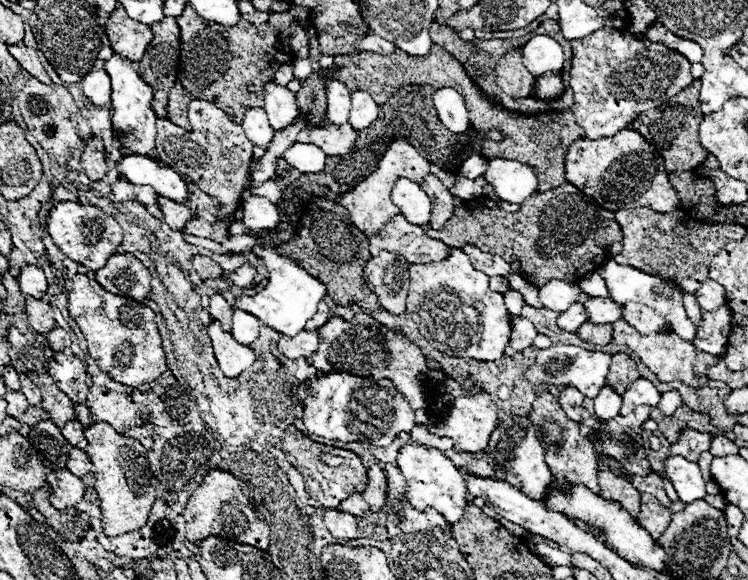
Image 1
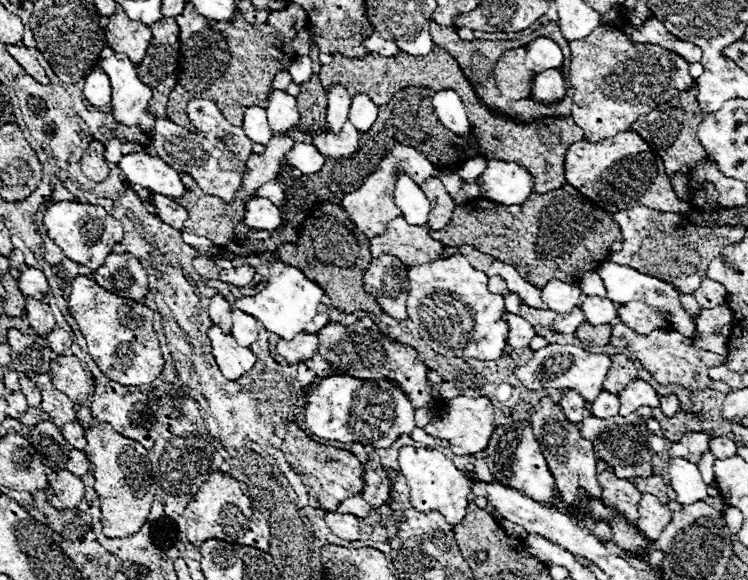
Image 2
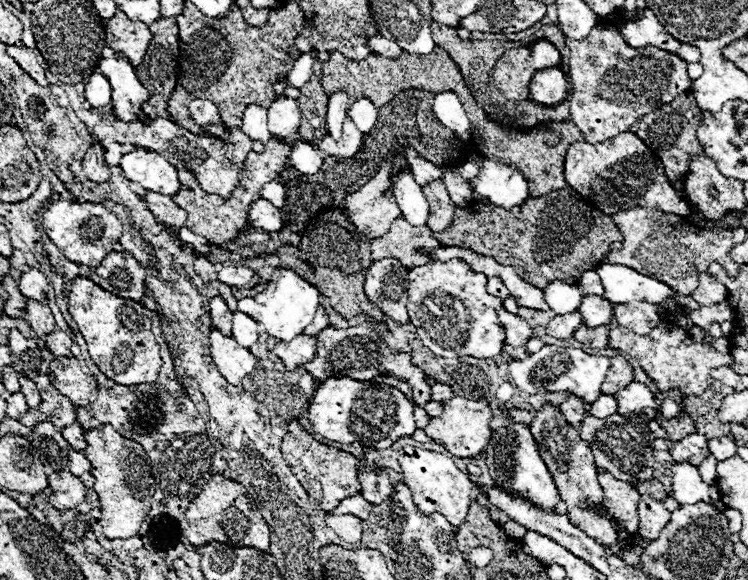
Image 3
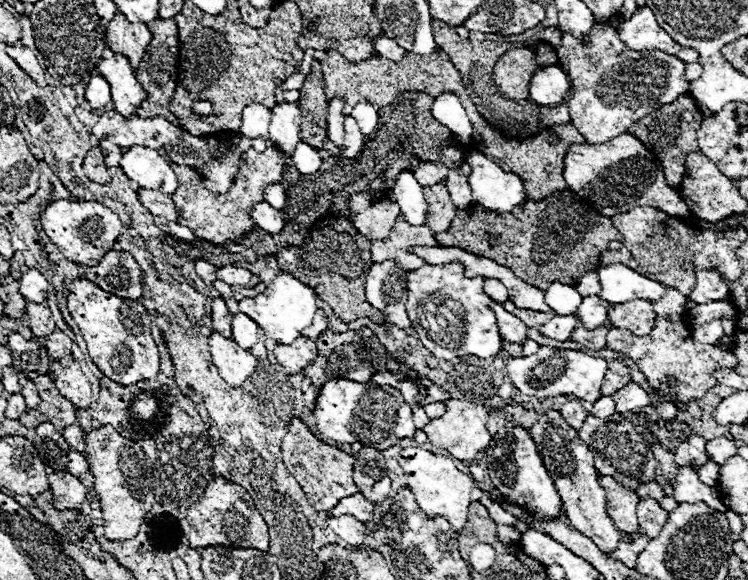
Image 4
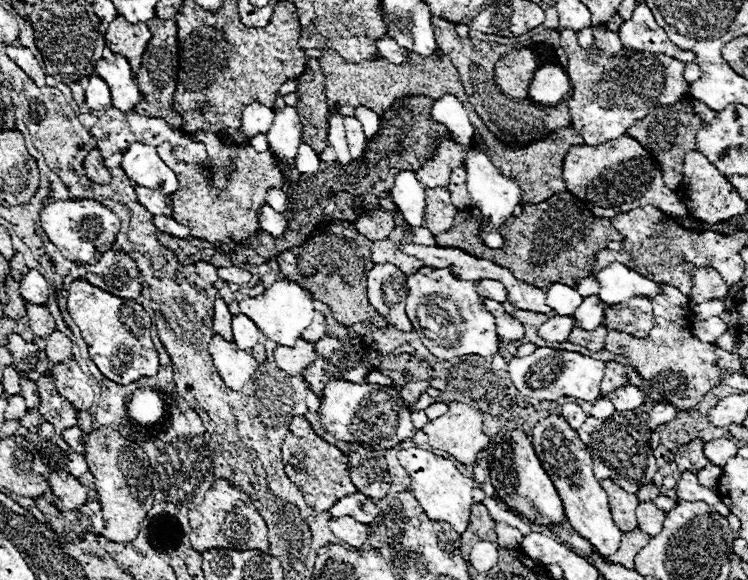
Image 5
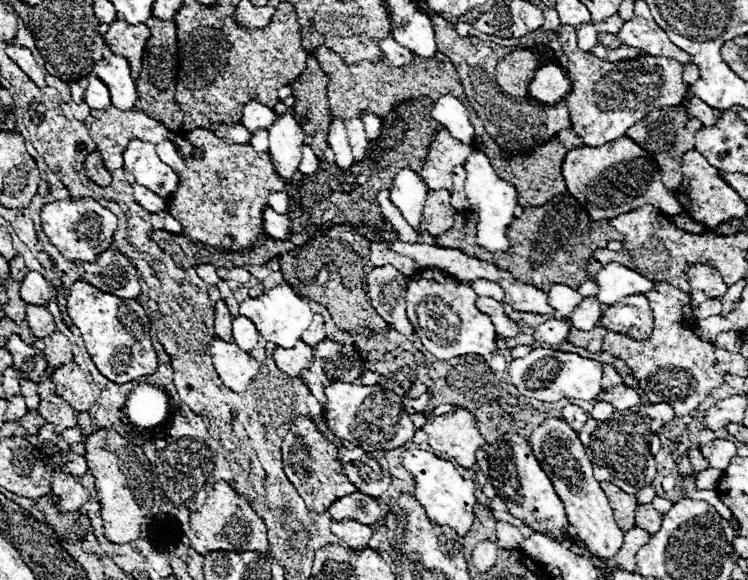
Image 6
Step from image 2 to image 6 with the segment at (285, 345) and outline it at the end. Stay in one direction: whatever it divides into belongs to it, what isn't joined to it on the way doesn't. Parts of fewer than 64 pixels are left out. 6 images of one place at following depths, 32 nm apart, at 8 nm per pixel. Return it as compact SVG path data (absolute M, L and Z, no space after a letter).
M298 340L292 350L276 348L274 350L274 362L280 370L284 370L284 374L288 374L290 378L296 378L302 370L306 370L312 364L312 360L314 360L312 350L314 348L310 348L302 340Z

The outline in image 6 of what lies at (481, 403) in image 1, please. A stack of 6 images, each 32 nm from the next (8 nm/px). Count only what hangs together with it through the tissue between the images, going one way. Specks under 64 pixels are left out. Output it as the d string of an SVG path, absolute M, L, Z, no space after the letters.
M458 408L456 412L450 412L450 414L442 414L442 416L436 416L432 420L428 420L422 430L428 434L428 444L438 450L438 452L444 452L452 458L456 458L456 464L460 464L462 468L472 468L476 464L476 456L474 452L486 444L486 440L478 434L476 426L474 426L474 418L470 416L468 410L464 408Z

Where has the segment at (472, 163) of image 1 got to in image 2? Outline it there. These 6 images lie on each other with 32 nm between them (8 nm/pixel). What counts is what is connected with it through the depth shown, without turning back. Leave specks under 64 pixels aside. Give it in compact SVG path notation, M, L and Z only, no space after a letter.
M474 156L474 158L466 160L466 162L458 168L458 174L460 174L464 180L472 182L472 180L476 180L476 178L480 176L480 172L482 172L484 168L486 168L486 160L484 160L482 156Z

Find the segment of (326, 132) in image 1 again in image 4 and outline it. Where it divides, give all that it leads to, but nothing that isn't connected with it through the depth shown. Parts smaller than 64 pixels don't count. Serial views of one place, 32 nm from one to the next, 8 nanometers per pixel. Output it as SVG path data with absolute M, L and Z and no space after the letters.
M346 116L346 122L344 122L344 130L346 130L346 136L344 136L344 146L346 146L346 154L348 158L356 158L362 148L364 148L364 134L360 132L356 120L352 116Z

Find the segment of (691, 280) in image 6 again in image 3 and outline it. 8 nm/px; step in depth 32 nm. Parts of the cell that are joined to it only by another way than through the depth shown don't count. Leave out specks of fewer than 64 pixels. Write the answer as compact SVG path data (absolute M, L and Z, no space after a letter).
M702 272L700 280L698 280L698 288L690 296L698 304L710 304L710 302L722 302L722 300L726 300L728 298L728 290L714 276Z

